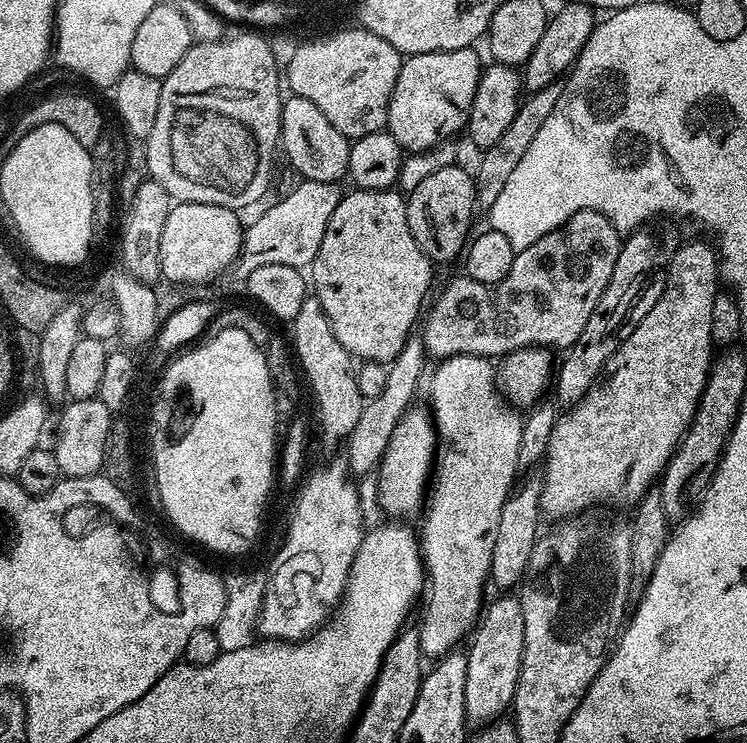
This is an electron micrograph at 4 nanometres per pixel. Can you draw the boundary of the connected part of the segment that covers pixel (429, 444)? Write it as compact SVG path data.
M416 406L400 417L379 462L378 504L385 513L388 511L397 512L400 516L412 516L425 507L426 489L429 487L434 461L438 455L438 437L433 417L425 409L424 412Z

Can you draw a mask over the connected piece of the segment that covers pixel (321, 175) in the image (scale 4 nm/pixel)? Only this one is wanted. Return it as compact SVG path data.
M289 95L280 106L280 142L292 168L305 180L335 184L348 176L350 141L326 119L326 114L306 102L306 98Z

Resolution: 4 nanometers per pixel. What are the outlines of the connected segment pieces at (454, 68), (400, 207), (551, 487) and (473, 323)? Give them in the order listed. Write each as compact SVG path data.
M475 47L459 48L449 52L431 52L409 56L401 63L398 82L390 98L388 127L386 131L398 141L405 153L429 152L439 144L451 141L455 132L465 131L470 106L474 102L474 90L478 90L482 63Z
M366 188L352 190L349 196L348 193L341 195L338 210L330 214L330 226L326 226L322 246L318 246L318 254L310 266L310 284L316 287L314 298L322 306L334 330L334 338L342 342L344 349L357 361L387 365L402 350L408 337L413 335L415 328L412 327L416 319L417 324L421 319L422 309L429 299L432 268L433 261L428 259L418 242L414 242L414 234L410 234L405 197L396 190L375 192Z
M692 240L689 244L681 243L676 249L676 254L666 269L668 281L664 284L664 289L660 292L660 297L652 304L652 309L641 318L636 324L636 329L625 335L619 341L616 353L606 362L603 372L600 373L597 383L577 404L571 405L568 412L557 419L554 426L554 434L550 434L546 459L543 461L542 479L542 498L540 506L545 517L553 516L553 521L559 522L565 518L581 515L585 510L592 510L595 504L612 504L615 500L621 500L629 506L635 505L643 499L645 492L653 487L661 479L662 473L668 459L672 457L676 447L680 444L680 439L686 434L690 422L696 413L698 402L702 398L702 390L708 381L708 371L712 369L714 359L714 345L711 338L711 311L713 309L715 296L718 293L718 253L711 243L703 244L700 240Z
M578 210L565 224L538 238L534 246L526 246L526 250L517 252L514 266L502 282L483 284L466 275L457 275L457 280L450 281L441 290L440 297L431 301L432 309L431 304L427 309L422 331L425 353L441 361L450 356L503 358L523 348L566 350L578 342L578 334L582 334L590 314L594 314L594 306L598 306L598 298L602 298L602 290L606 290L606 282L610 282L610 274L614 274L614 262L618 262L621 243L622 233L613 226L610 218L594 210Z

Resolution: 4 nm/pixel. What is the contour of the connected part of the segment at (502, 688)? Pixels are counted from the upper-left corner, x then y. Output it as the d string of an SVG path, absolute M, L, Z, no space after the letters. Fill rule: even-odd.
M504 594L485 607L475 632L470 650L467 649L466 710L468 720L489 724L498 720L510 707L517 690L521 670L521 654L525 648L525 618L519 597Z

